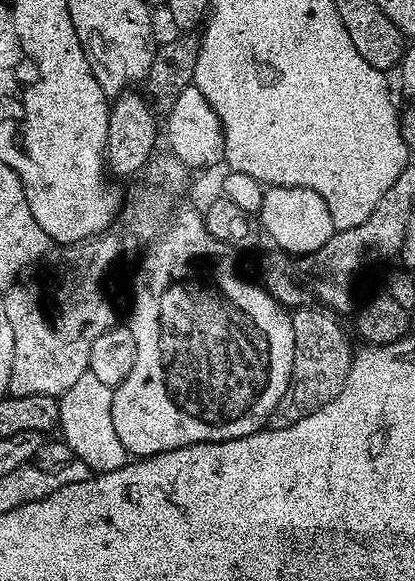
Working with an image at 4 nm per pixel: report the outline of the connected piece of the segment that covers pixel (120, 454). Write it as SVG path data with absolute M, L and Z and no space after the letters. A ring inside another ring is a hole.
M86 370L60 397L61 413L58 427L59 430L62 429L61 436L64 442L70 445L73 456L80 459L95 474L113 472L114 469L124 467L130 459L114 430L113 393L112 387Z

